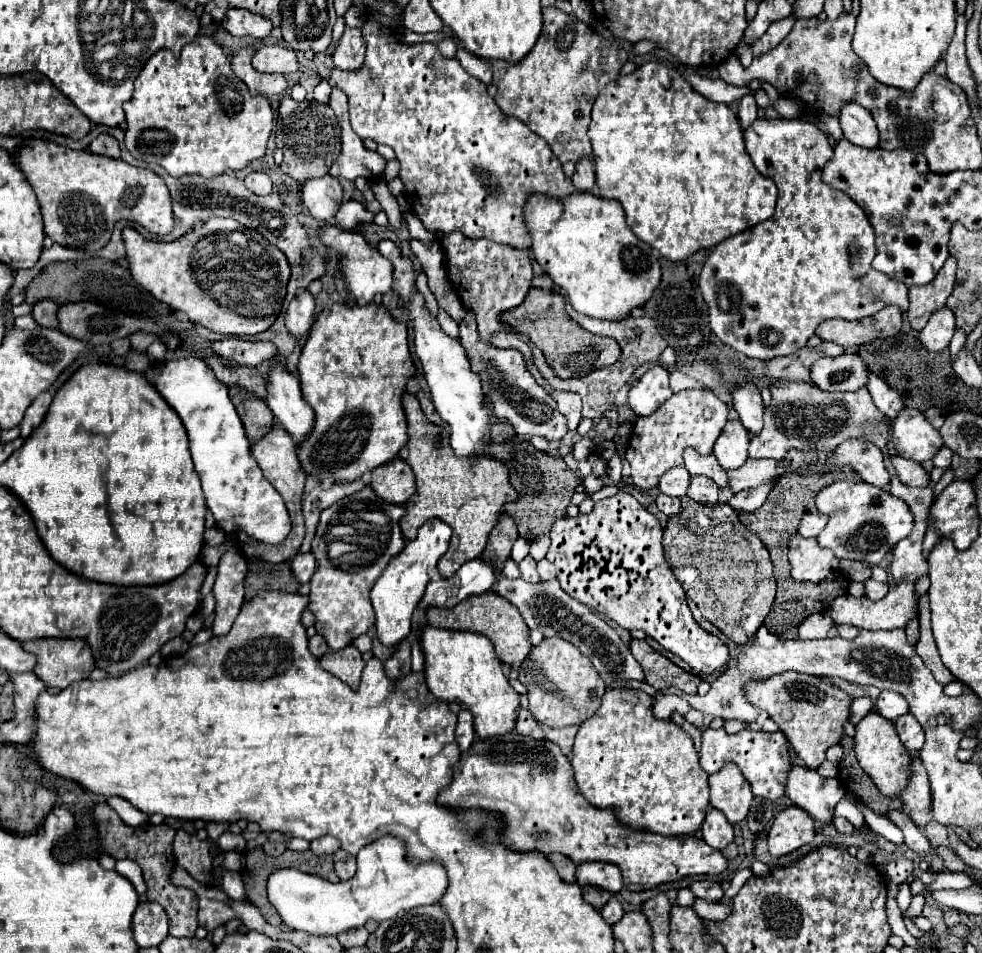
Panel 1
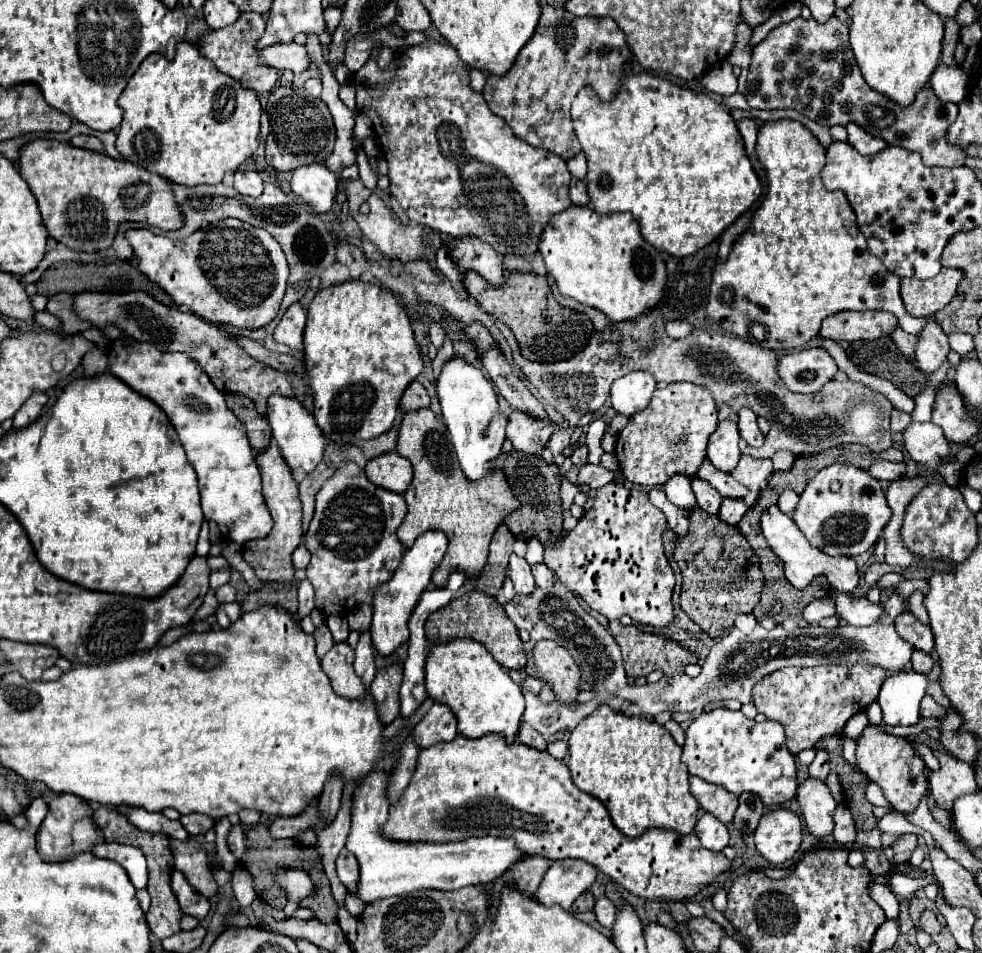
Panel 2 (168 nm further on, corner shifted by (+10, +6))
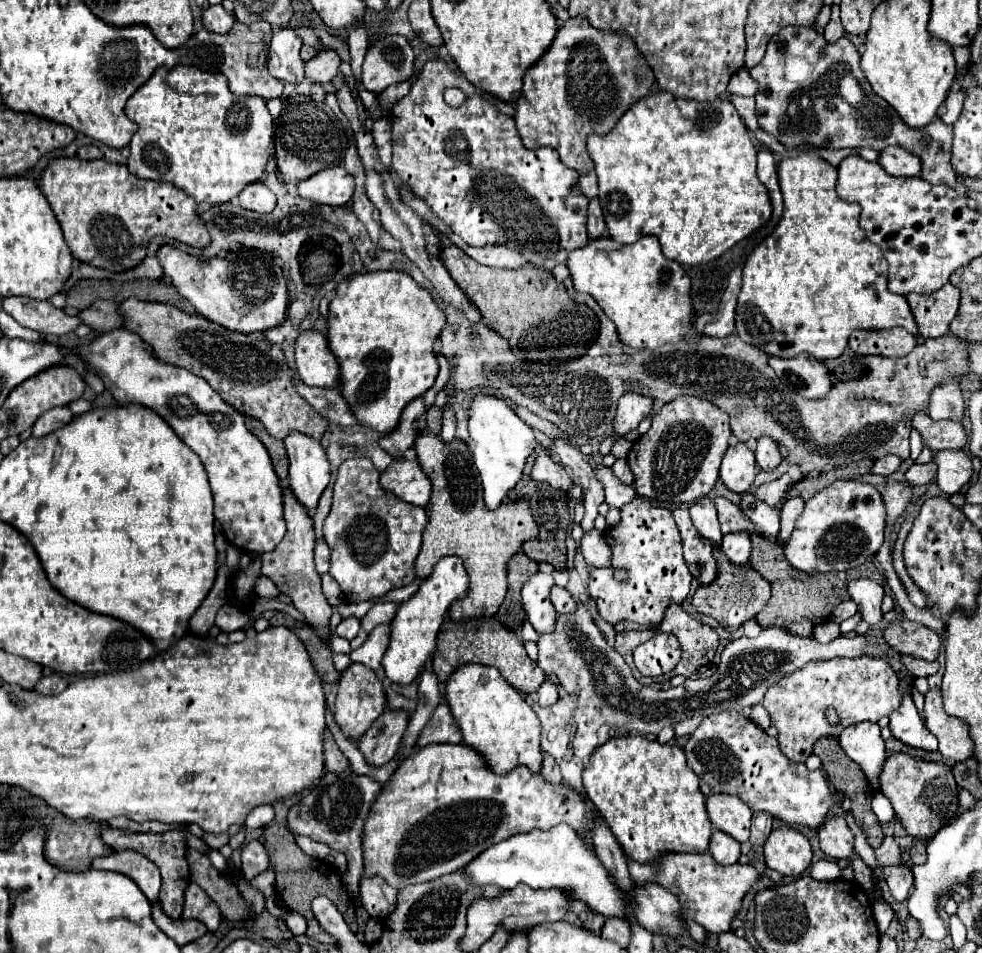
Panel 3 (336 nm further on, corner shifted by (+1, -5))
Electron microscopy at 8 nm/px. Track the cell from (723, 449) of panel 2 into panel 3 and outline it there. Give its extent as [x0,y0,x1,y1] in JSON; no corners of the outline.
[719,443,757,493]

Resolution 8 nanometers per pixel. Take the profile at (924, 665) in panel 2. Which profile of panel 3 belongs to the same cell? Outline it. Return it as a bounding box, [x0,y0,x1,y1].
[901,655,939,677]

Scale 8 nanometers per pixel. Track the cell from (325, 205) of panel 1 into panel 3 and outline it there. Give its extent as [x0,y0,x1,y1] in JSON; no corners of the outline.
[297,167,355,207]

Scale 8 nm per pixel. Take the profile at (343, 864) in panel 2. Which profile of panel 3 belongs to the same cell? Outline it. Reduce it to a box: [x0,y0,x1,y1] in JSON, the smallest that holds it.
[359,875,397,919]

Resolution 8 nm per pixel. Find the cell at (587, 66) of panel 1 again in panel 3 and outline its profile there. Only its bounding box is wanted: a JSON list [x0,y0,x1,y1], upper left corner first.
[513,15,653,175]

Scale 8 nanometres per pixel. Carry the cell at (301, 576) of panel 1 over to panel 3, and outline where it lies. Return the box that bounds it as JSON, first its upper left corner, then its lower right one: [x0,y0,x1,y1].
[315,541,329,575]

